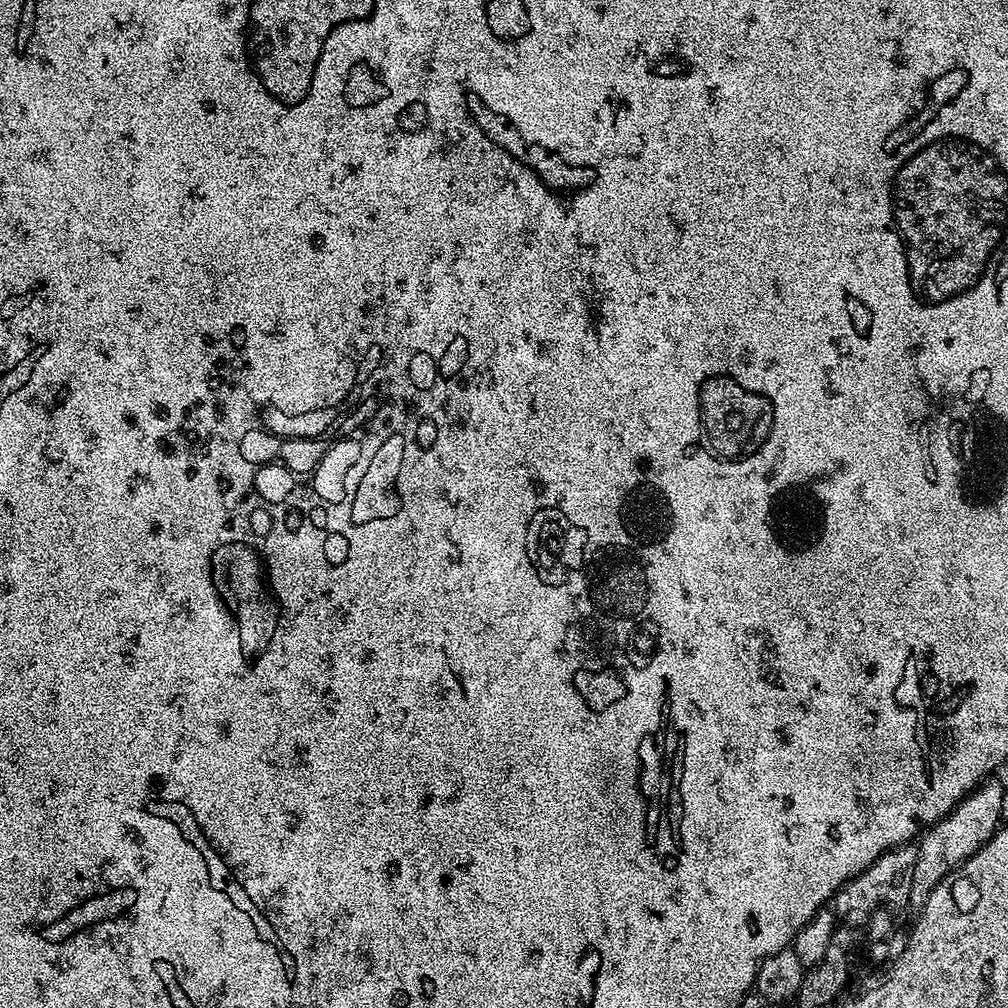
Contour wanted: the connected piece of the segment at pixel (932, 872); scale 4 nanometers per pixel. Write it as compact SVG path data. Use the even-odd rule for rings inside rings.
M989 778L983 784L961 800L949 816L943 816L937 824L931 825L919 837L916 849L918 862L914 865L914 883L910 886L908 904L919 910L930 898L934 886L952 875L964 861L969 860L986 841L996 833L1002 824L1002 798L1006 795L1006 788Z

